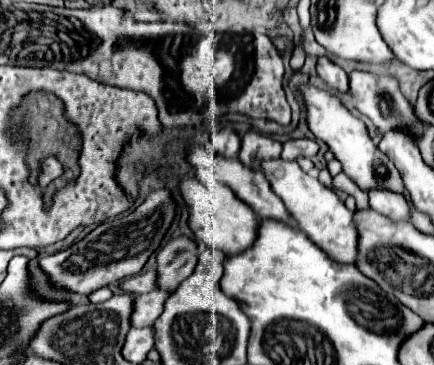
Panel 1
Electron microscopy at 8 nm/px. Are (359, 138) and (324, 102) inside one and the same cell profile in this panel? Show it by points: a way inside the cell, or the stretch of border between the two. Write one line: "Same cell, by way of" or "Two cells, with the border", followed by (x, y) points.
Same cell, by way of (351, 139)

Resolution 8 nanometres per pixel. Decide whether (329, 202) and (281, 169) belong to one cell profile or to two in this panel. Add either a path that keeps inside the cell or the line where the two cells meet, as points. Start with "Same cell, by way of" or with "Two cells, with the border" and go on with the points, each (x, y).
Same cell, by way of (311, 201), (292, 172)

